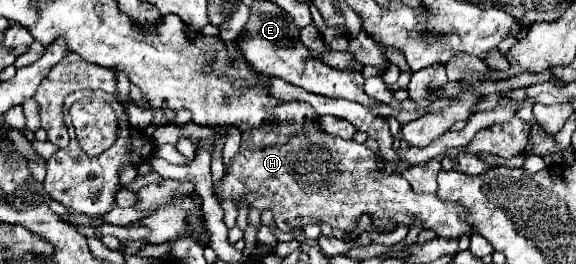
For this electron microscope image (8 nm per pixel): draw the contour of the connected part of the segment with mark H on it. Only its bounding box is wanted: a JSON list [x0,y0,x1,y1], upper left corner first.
[213,101,475,239]

